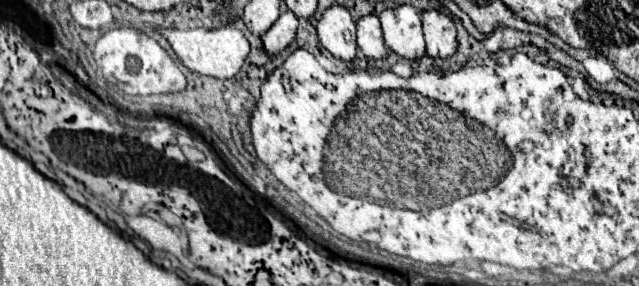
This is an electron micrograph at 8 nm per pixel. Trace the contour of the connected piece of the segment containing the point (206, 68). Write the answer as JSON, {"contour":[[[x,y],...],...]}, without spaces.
{"contour":[[[222,26],[216,30],[208,28],[196,28],[196,30],[178,30],[178,28],[162,28],[162,36],[168,40],[180,62],[190,68],[192,72],[204,74],[204,76],[214,76],[214,78],[234,78],[244,64],[250,44],[244,38],[240,30],[234,30],[230,26]]]}

